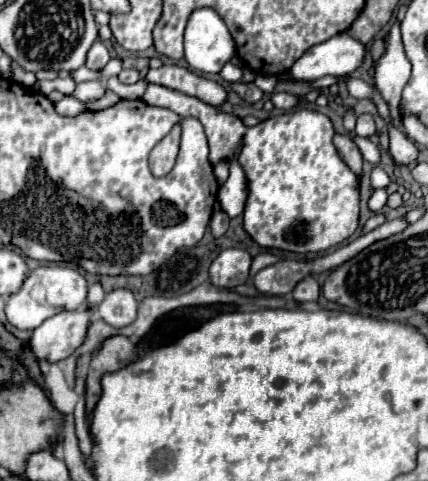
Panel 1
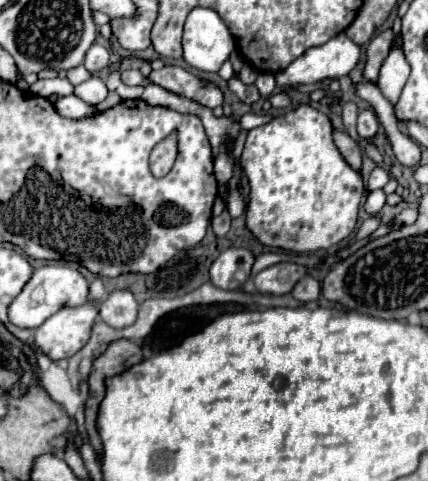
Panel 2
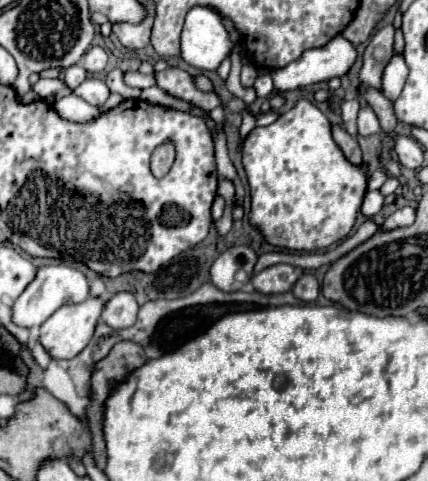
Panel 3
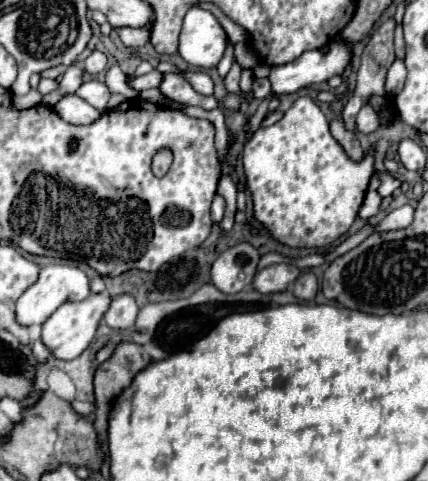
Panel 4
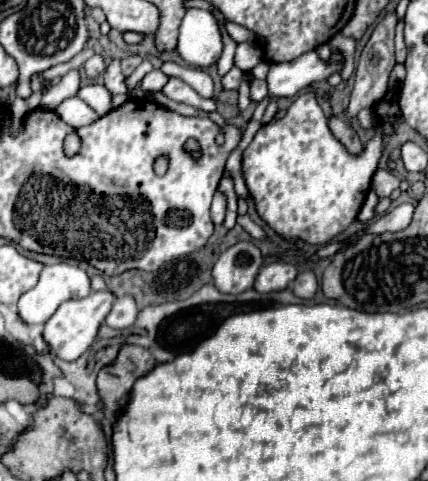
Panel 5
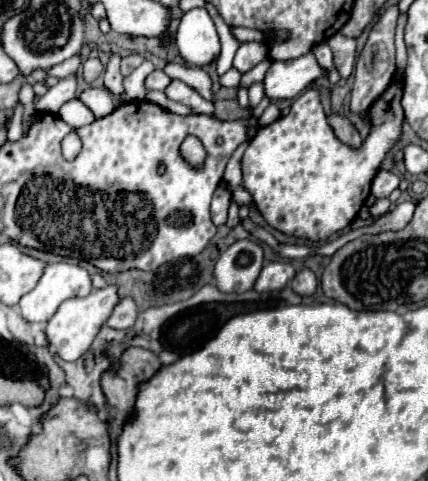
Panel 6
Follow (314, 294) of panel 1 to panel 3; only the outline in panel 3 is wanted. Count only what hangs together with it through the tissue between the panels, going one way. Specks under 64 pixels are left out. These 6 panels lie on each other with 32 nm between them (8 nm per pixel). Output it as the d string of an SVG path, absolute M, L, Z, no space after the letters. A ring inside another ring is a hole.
M304 274L292 288L292 294L302 302L314 302L318 296L318 280L312 274Z

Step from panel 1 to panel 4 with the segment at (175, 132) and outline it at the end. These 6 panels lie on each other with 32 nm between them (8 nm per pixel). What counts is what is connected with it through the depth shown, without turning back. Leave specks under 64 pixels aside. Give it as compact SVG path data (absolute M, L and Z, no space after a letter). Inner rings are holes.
M160 148L152 158L152 172L156 176L164 176L168 172L170 164L172 164L172 150L170 148Z

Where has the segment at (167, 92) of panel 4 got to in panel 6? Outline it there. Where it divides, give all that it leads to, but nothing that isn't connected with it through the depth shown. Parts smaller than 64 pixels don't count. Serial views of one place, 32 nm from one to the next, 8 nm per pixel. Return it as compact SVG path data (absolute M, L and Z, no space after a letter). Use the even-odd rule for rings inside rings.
M172 80L168 84L168 88L164 90L164 94L170 100L176 100L176 102L190 106L194 110L194 114L212 114L214 112L214 102L204 100L196 90L192 90L188 84L184 84L180 80Z

